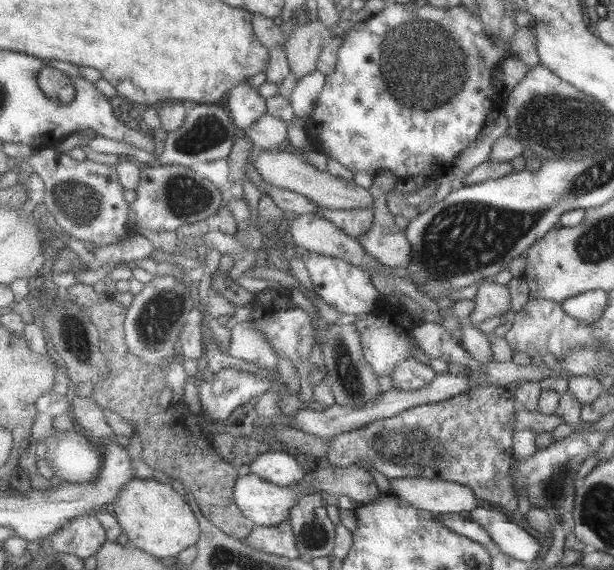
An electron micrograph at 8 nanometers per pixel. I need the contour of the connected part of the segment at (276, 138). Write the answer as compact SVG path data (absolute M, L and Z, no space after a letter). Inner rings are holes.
M267 112L255 125L247 128L245 135L263 150L276 151L288 144L289 130L289 122Z

